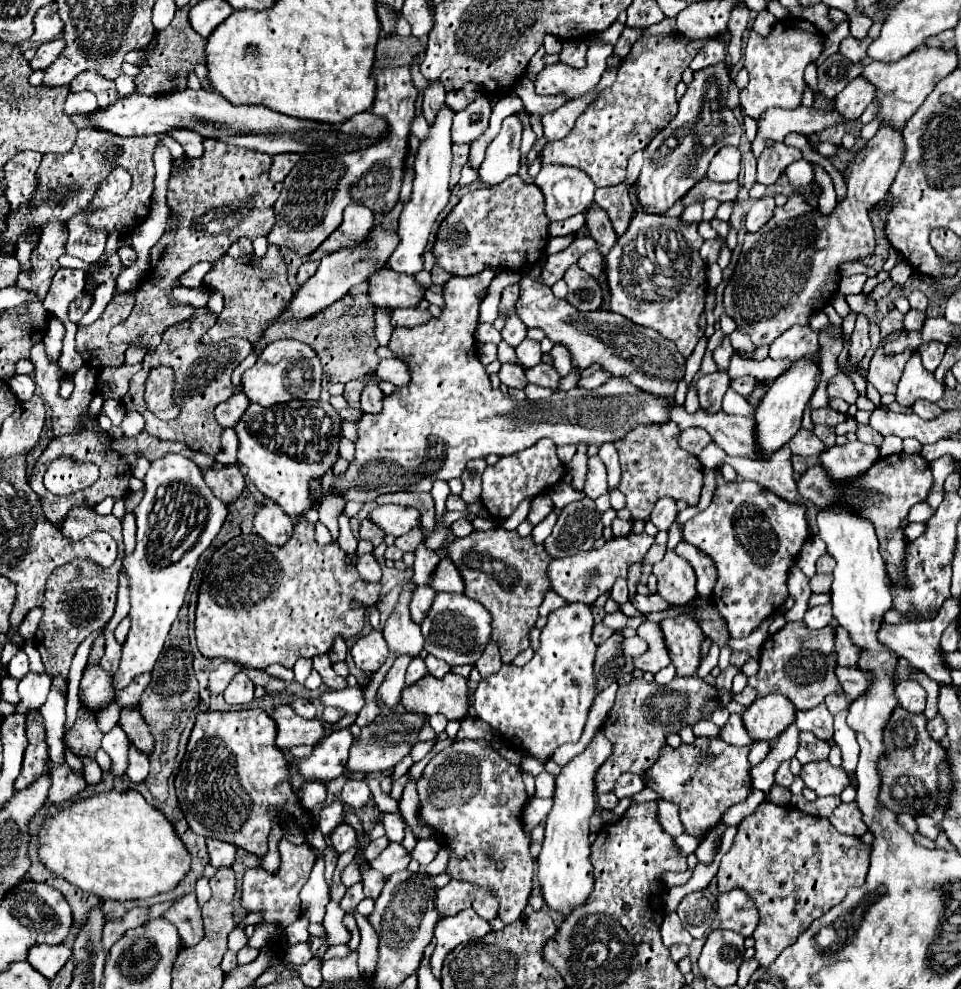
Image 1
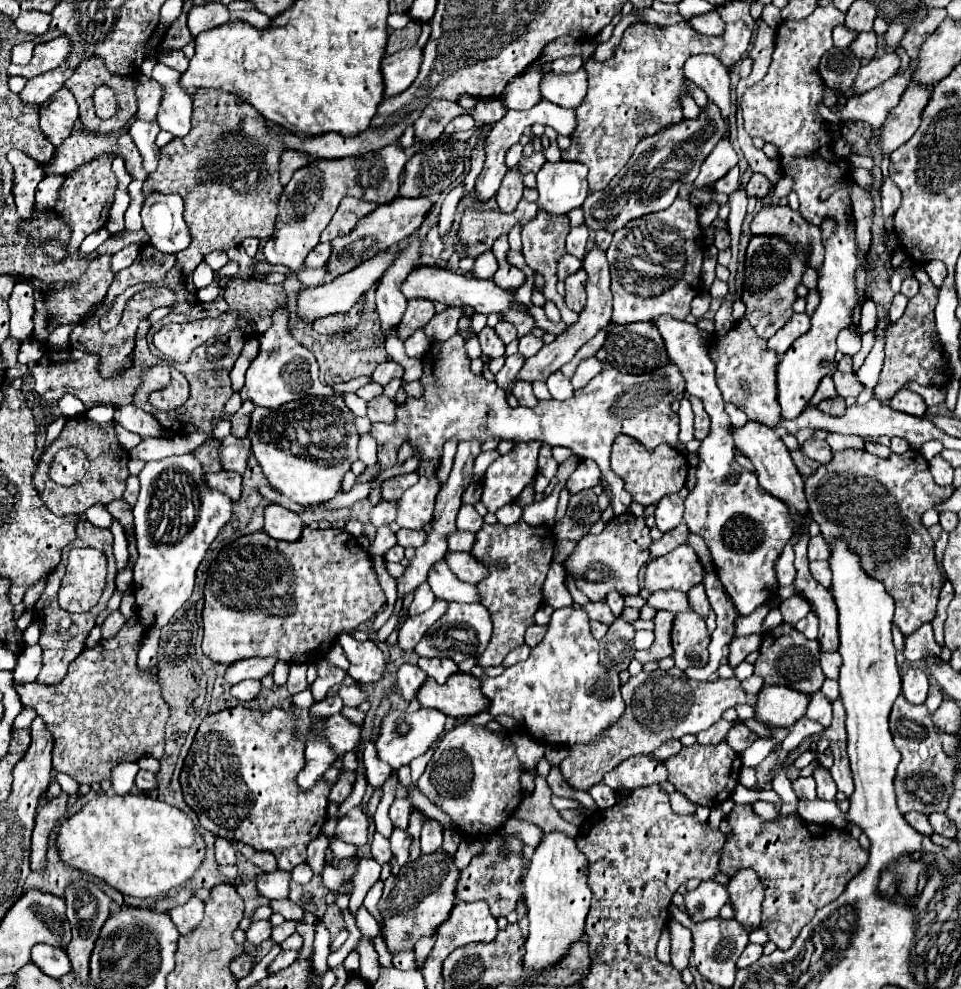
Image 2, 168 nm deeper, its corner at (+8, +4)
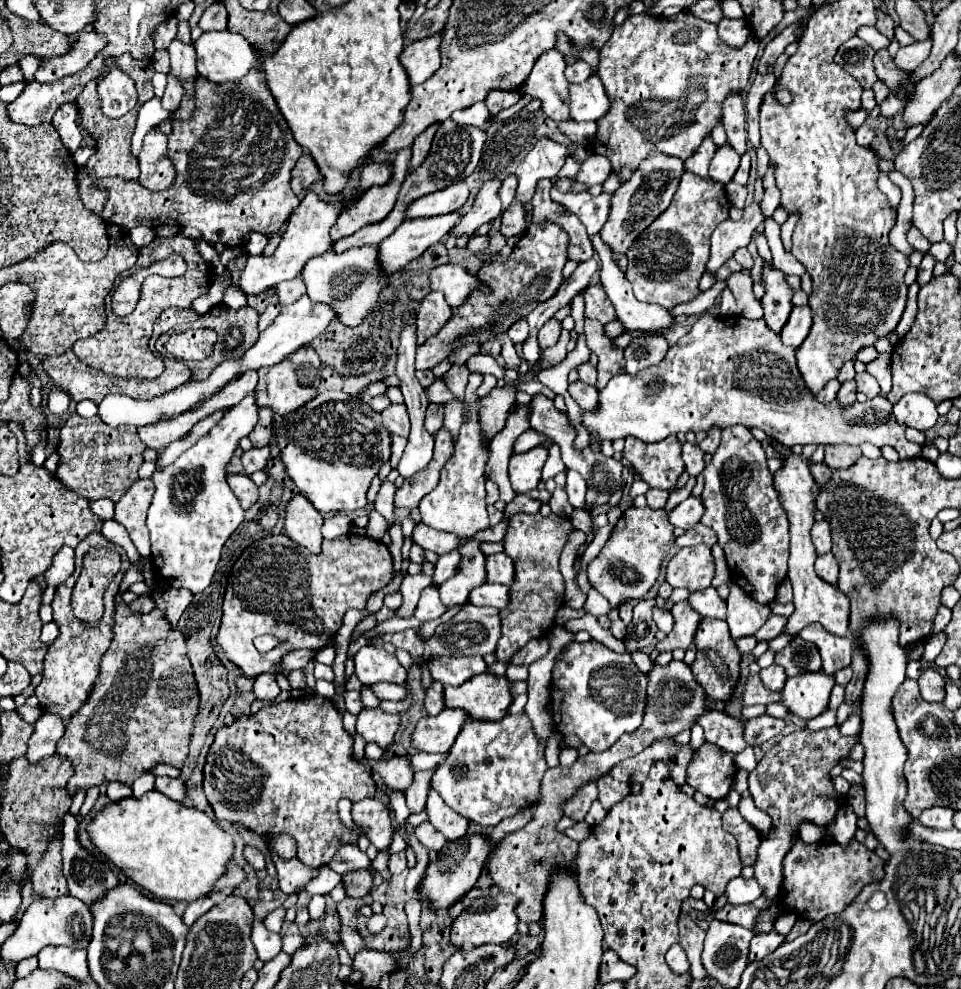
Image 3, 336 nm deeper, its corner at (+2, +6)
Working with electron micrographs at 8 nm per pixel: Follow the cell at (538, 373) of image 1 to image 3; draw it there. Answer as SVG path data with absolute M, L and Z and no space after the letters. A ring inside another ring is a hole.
M582 381L570 383L568 385L568 393L586 411L592 411L596 407L596 403L598 403L598 389L592 387L592 385L586 385Z

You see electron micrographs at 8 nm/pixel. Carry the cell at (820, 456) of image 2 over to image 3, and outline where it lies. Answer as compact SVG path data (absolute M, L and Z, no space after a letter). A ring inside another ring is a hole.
M840 445L840 447L826 447L824 449L824 463L830 469L844 469L850 467L860 457L860 447Z

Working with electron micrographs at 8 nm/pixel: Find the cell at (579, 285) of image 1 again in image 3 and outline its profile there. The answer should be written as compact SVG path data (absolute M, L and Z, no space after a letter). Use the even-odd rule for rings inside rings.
M600 283L588 285L582 289L584 305L586 305L586 317L588 319L598 319L600 323L610 323L616 319L612 303L608 303L608 295L604 295L604 287Z

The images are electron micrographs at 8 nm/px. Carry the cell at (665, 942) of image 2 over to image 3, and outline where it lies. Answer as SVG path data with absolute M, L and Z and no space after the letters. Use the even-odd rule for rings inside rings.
M672 945L666 953L666 963L674 973L688 973L688 959L680 945Z

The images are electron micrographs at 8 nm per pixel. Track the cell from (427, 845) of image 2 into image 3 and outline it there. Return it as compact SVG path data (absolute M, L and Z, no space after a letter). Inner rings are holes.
M430 787L428 793L428 803L426 803L426 811L428 811L428 821L436 827L436 831L440 831L448 841L460 839L466 835L470 821L464 819L462 815L458 815L456 811L452 811L444 799L440 799L440 795Z

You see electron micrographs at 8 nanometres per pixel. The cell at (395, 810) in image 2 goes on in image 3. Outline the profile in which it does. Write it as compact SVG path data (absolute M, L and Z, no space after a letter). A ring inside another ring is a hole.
M434 769L428 771L418 771L414 773L414 783L406 789L406 801L408 801L408 809L412 815L420 813L426 805L426 797L428 797L428 789L430 789L430 777L432 777Z

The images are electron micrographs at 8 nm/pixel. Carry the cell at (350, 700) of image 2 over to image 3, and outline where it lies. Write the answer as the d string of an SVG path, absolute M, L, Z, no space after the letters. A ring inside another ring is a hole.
M376 683L370 685L370 689L374 691L374 695L382 701L382 699L390 699L390 701L402 701L406 697L406 687L404 685L392 685L392 683Z

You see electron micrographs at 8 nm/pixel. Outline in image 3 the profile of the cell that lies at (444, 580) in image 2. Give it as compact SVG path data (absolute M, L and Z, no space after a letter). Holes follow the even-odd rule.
M482 583L480 587L474 587L474 591L470 591L468 599L472 605L490 605L502 609L508 605L508 587Z

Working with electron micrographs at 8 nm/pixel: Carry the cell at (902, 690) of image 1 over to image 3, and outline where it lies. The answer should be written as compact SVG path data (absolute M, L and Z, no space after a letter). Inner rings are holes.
M936 669L922 671L918 685L924 701L942 701L944 699L944 677Z

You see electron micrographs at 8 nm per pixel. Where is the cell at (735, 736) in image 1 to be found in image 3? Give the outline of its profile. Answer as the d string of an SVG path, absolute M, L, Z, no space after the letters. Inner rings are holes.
M760 715L756 719L748 719L746 729L744 729L744 741L748 747L760 747L762 743L776 737L784 727L786 727L784 719L776 719L770 715Z

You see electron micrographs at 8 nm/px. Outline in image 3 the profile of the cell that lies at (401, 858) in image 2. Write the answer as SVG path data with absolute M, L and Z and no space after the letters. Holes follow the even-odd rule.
M422 823L422 825L418 825L418 827L414 829L414 835L416 835L416 839L418 839L424 847L434 849L434 851L440 851L442 845L446 843L444 835L440 835L430 823Z

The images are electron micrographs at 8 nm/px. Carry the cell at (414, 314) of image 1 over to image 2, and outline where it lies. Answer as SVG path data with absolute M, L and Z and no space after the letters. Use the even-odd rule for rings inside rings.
M410 299L408 301L408 309L406 309L406 317L402 319L402 325L398 327L398 337L404 341L408 339L416 329L426 327L426 323L432 319L434 315L434 303L428 299Z

